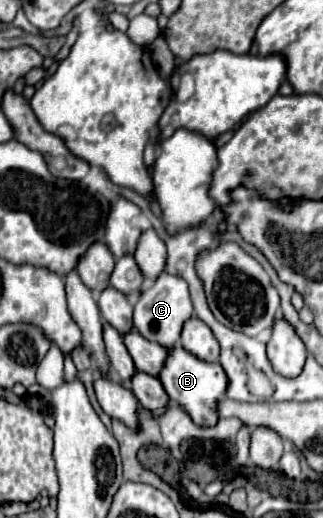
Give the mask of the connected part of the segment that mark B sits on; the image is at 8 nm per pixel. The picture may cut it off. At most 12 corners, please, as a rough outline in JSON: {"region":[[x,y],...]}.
{"region":[[172,347],[160,381],[196,425],[218,423],[222,365]]}

